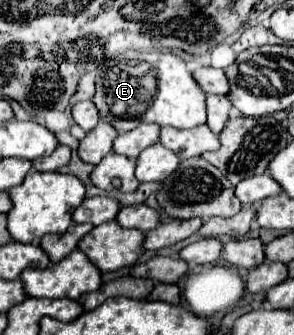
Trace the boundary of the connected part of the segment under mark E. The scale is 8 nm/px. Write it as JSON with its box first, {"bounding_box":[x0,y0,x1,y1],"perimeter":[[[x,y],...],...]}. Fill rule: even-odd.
{"bounding_box":[94,53,206,131],"perimeter":[[[140,53],[138,59],[148,61],[148,69],[138,71],[136,65],[128,65],[122,61],[114,61],[98,69],[96,75],[96,95],[94,103],[102,115],[102,119],[116,125],[120,131],[134,129],[140,123],[158,123],[172,125],[176,129],[190,129],[194,125],[206,123],[206,93],[194,81],[194,75],[186,69],[186,61],[176,55],[176,65],[170,53]],[[154,69],[158,77],[154,77]],[[158,79],[158,83],[156,83]],[[152,83],[152,87],[150,87]]]}

